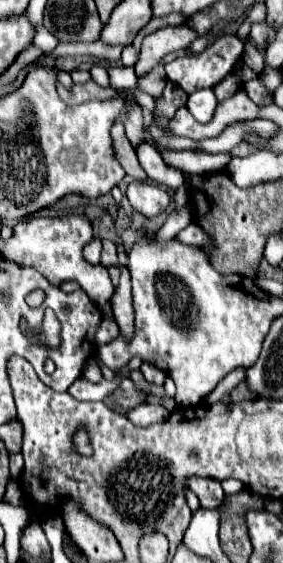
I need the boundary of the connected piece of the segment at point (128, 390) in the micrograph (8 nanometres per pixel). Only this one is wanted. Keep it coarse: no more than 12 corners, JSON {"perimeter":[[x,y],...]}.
{"perimeter":[[131,379],[105,397],[105,405],[117,413],[145,401]]}

